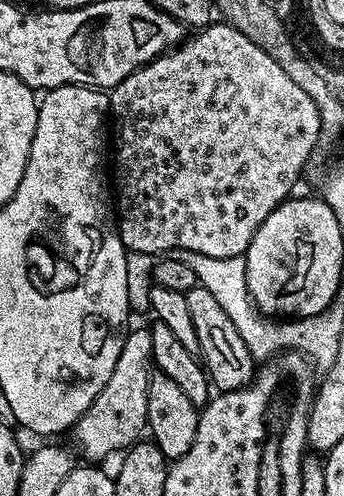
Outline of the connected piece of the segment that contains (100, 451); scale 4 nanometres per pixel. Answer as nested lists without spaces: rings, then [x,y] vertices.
[[[150,330],[126,332],[121,345],[121,357],[117,357],[117,365],[113,365],[113,373],[109,381],[97,393],[97,397],[89,405],[89,409],[74,420],[75,443],[87,461],[103,461],[110,455],[118,456],[127,448],[140,442],[147,431],[147,414],[149,413],[149,381],[153,374],[151,350],[153,341]]]

